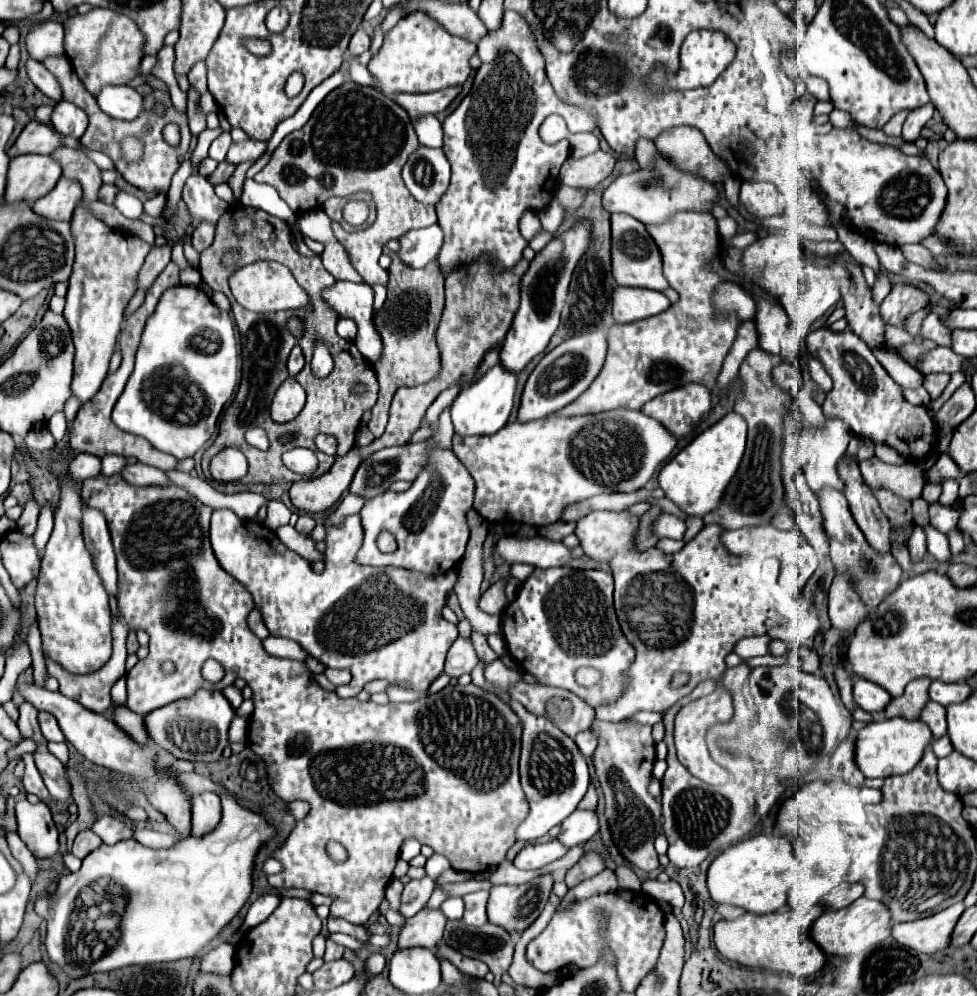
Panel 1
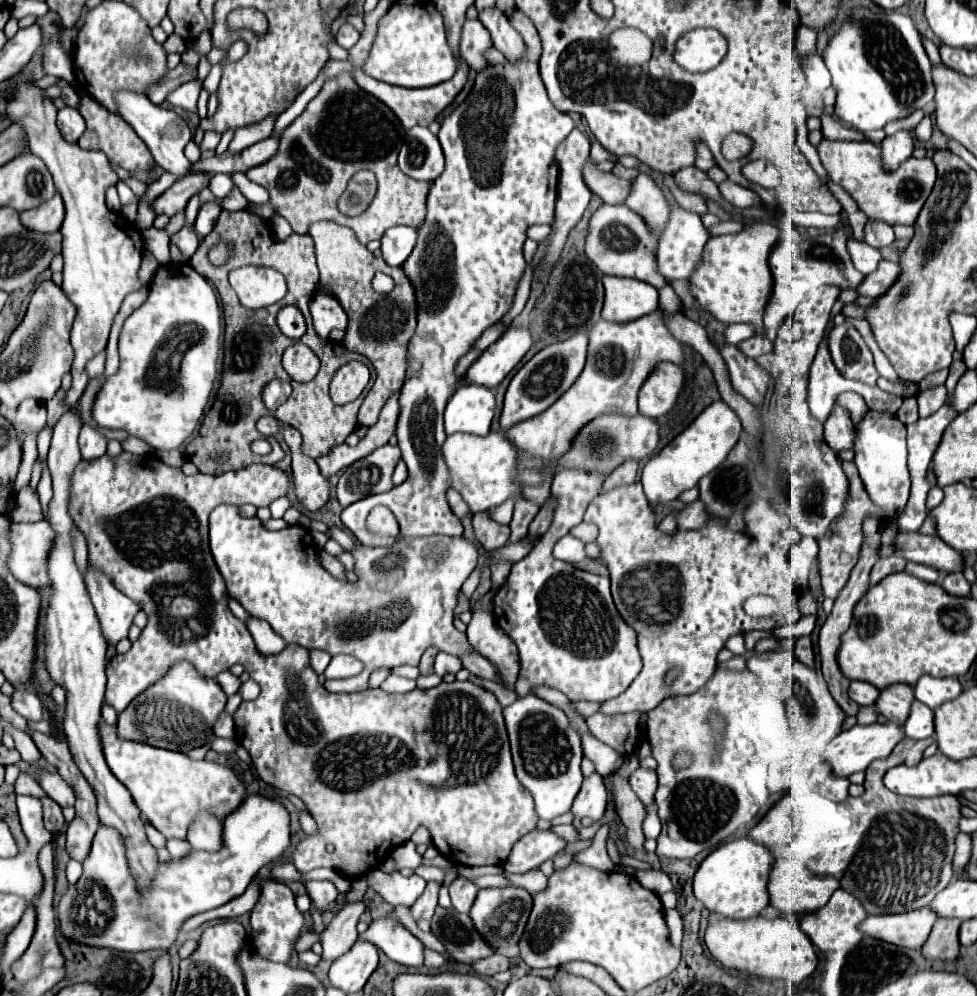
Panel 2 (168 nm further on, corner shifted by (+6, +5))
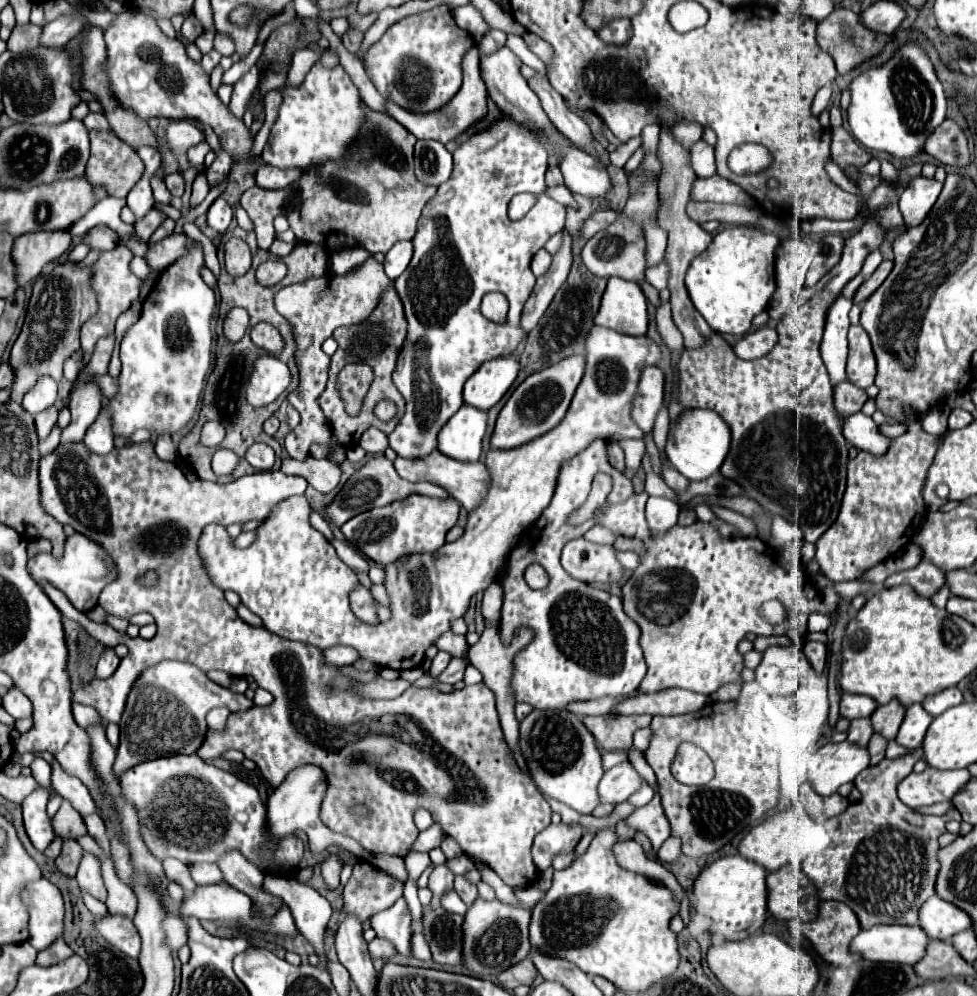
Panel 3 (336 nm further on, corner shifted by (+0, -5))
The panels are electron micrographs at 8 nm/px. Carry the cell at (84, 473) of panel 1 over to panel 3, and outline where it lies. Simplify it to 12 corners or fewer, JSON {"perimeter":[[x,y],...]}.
{"perimeter":[[107,413],[87,429],[87,451],[107,455],[113,451],[113,433]]}

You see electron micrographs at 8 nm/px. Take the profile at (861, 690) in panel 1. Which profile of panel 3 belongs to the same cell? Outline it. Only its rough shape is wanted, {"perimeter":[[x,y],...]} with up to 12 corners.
{"perimeter":[[841,695],[841,717],[869,717],[877,703],[871,697]]}

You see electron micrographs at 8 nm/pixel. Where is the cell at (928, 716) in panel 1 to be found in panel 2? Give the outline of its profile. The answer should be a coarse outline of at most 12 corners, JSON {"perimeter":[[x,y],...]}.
{"perimeter":[[913,701],[905,735],[927,739],[933,735],[933,711]]}

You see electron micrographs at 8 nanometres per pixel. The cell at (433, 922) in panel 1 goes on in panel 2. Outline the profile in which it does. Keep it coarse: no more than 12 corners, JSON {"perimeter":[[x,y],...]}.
{"perimeter":[[429,881],[413,903],[413,919],[431,919],[441,883]]}

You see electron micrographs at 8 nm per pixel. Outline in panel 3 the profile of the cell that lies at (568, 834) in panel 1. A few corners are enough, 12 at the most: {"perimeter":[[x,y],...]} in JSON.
{"perimeter":[[629,761],[605,771],[599,803],[627,801],[643,777]]}

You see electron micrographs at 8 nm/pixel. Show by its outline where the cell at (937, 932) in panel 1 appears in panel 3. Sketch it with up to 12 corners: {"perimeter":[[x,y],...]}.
{"perimeter":[[875,925],[851,941],[869,961],[915,965],[929,939],[919,925]]}

